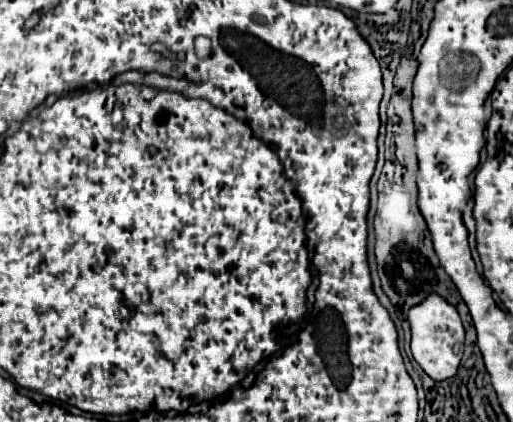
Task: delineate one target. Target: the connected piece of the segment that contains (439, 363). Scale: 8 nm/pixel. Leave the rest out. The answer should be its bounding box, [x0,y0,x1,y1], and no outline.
[409,295,465,381]

